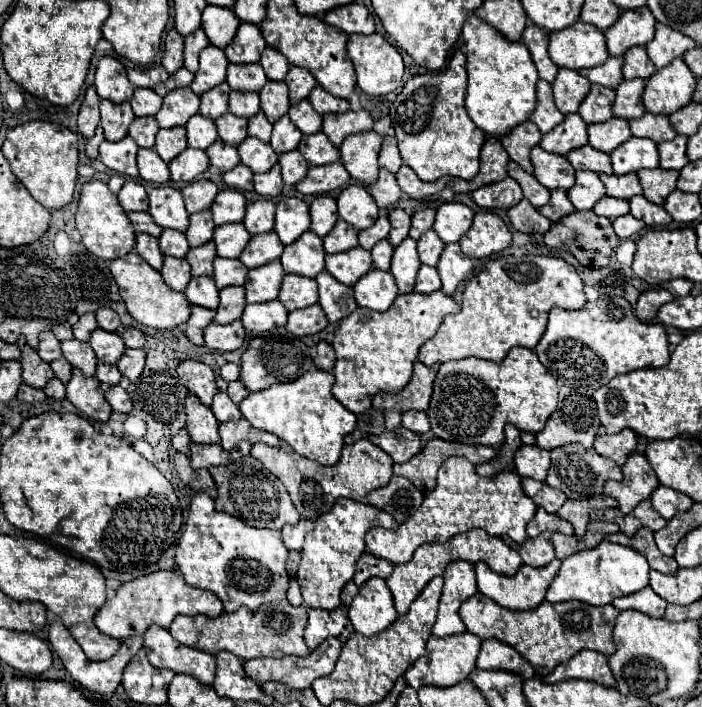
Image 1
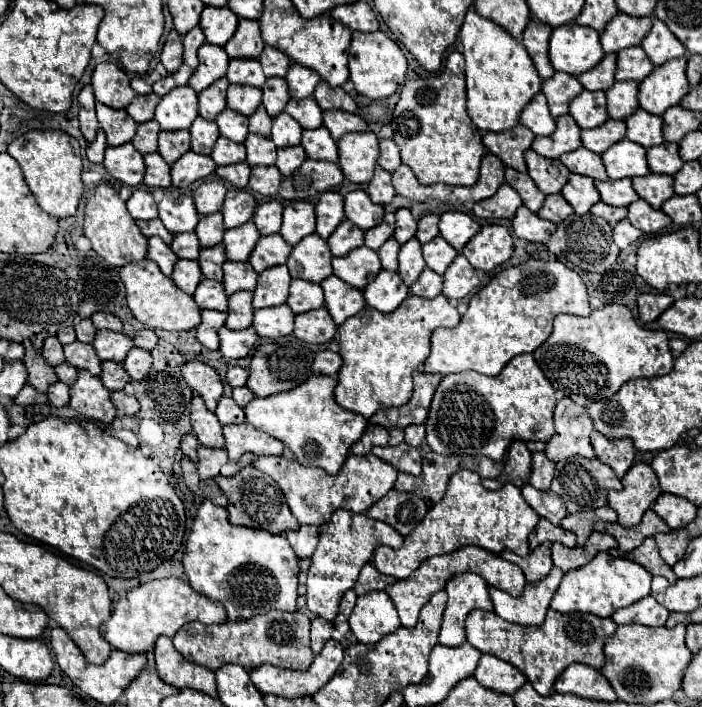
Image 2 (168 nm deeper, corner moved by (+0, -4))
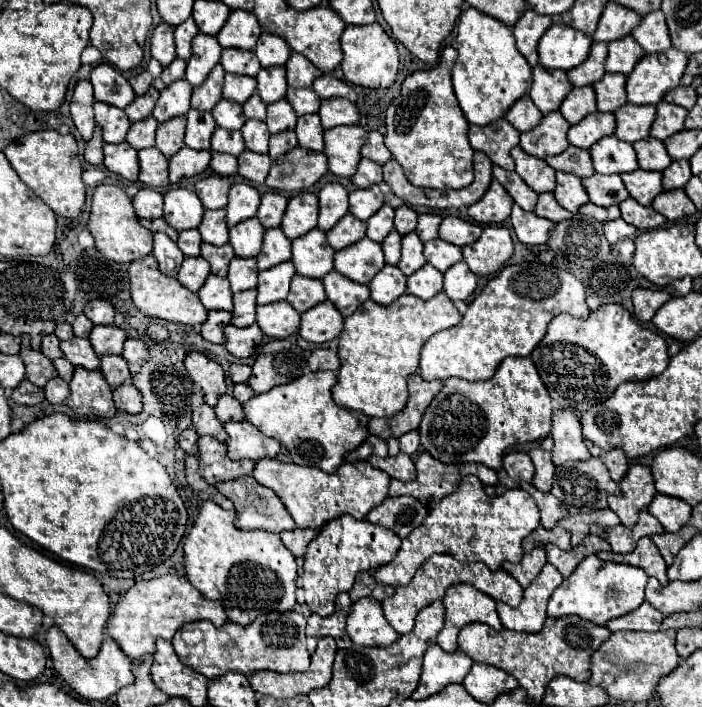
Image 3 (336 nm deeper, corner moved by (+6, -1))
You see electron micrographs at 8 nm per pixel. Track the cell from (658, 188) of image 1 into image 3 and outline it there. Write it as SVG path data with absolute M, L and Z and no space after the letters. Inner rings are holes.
M633 170L621 174L625 188L629 190L631 198L635 198L639 204L649 206L657 194L661 194L661 172L647 172L647 170Z

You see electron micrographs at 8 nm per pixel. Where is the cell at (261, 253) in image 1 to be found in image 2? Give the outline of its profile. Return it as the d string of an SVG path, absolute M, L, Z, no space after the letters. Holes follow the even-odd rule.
M277 233L269 237L261 237L249 257L249 263L255 269L255 273L261 273L273 265L285 263L291 249L293 247L289 243L283 243L283 237Z

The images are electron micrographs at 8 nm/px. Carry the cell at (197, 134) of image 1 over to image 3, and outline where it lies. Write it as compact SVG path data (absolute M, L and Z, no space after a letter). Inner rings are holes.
M191 110L187 114L187 132L185 132L185 146L193 150L209 150L211 134L215 130L215 118L211 112Z

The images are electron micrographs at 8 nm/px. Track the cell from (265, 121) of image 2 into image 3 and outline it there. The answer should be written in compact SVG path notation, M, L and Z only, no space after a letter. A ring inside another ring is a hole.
M253 92L253 96L243 104L243 112L247 118L257 118L257 120L265 120L265 104L263 100L257 96L257 92Z

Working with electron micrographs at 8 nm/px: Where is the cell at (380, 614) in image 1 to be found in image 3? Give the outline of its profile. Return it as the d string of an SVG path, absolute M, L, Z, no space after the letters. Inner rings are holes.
M357 600L347 616L347 634L357 646L391 646L399 634L385 620L377 600Z

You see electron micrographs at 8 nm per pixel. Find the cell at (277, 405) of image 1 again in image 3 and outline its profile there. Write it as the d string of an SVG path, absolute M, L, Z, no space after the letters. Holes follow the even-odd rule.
M309 372L287 384L275 386L265 394L255 394L243 404L245 420L259 428L265 436L279 440L289 450L295 464L335 474L343 464L345 454L365 442L369 424L369 416L363 412L345 410L333 402L331 388L335 382L335 372Z

